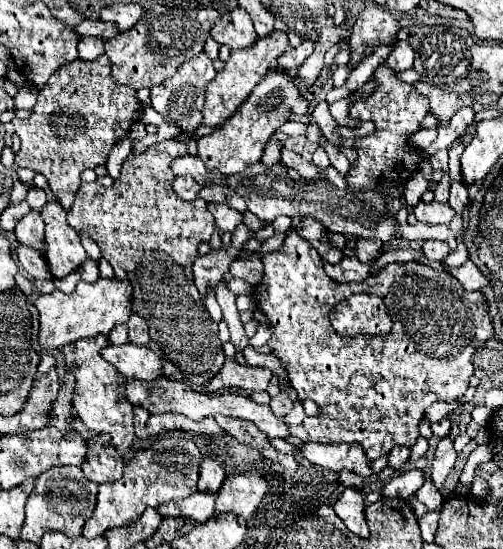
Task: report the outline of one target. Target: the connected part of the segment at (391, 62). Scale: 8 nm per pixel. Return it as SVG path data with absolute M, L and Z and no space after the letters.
M401 40L401 44L397 44L397 48L389 54L387 66L395 72L403 72L403 70L413 68L413 48L405 40Z

